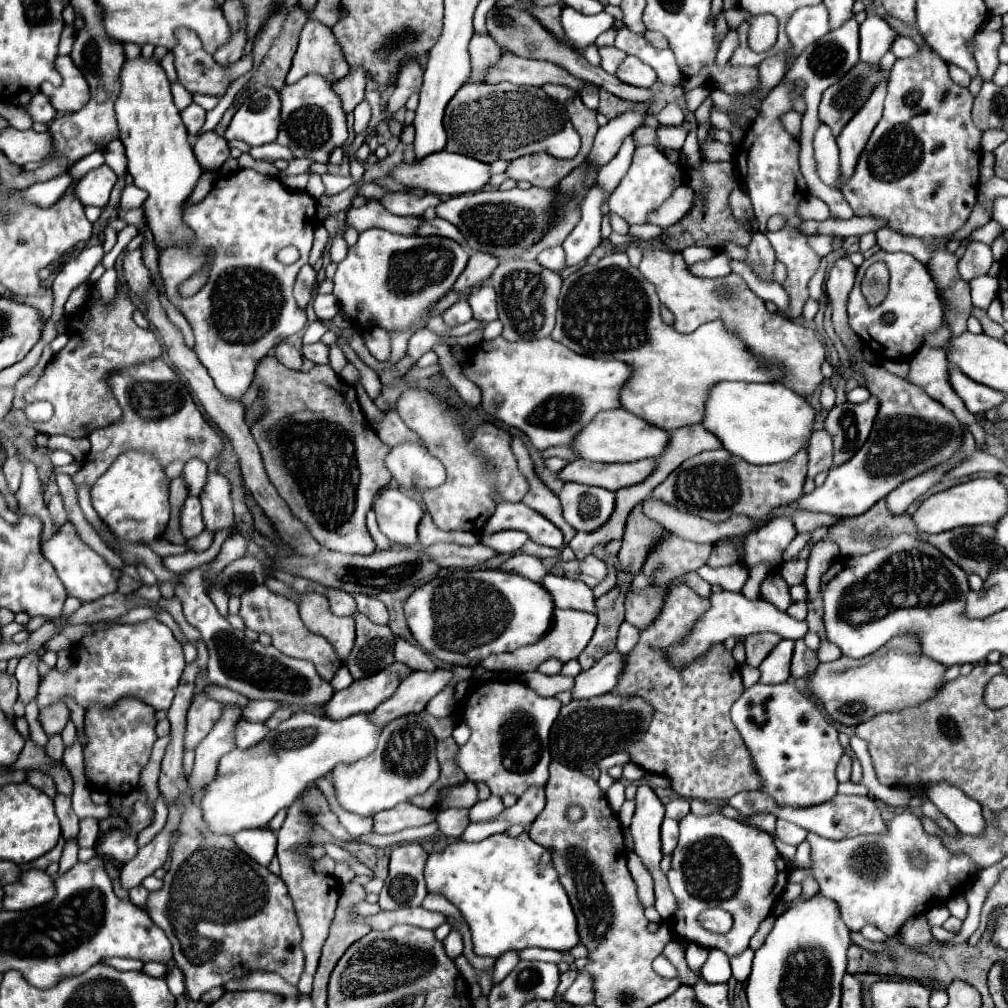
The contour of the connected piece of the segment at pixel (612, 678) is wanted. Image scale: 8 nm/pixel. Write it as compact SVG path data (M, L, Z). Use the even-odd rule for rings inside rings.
M617 650L609 652L593 668L581 672L575 678L575 686L571 690L573 698L593 698L605 692L613 692L613 688L621 678L623 666L625 666L625 656Z

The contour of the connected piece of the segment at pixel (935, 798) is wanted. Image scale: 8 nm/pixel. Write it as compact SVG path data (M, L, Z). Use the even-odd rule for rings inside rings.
M939 782L939 786L927 786L925 794L959 828L961 834L981 836L985 832L981 806L973 798L967 798L959 788Z

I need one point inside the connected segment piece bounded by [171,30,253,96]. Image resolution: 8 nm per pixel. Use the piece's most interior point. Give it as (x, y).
(198, 72)

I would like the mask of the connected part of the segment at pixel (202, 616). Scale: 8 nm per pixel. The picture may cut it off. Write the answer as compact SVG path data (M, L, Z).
M211 562L201 564L199 568L187 572L177 586L175 594L183 600L183 614L189 624L199 628L201 640L209 650L209 680L217 686L227 686L247 698L269 698L279 702L295 702L295 704L325 704L333 696L333 686L315 674L315 668L307 660L295 660L273 646L261 646L259 642L251 642L245 638L241 630L235 630L227 618L223 618L213 600L205 594L205 568Z

